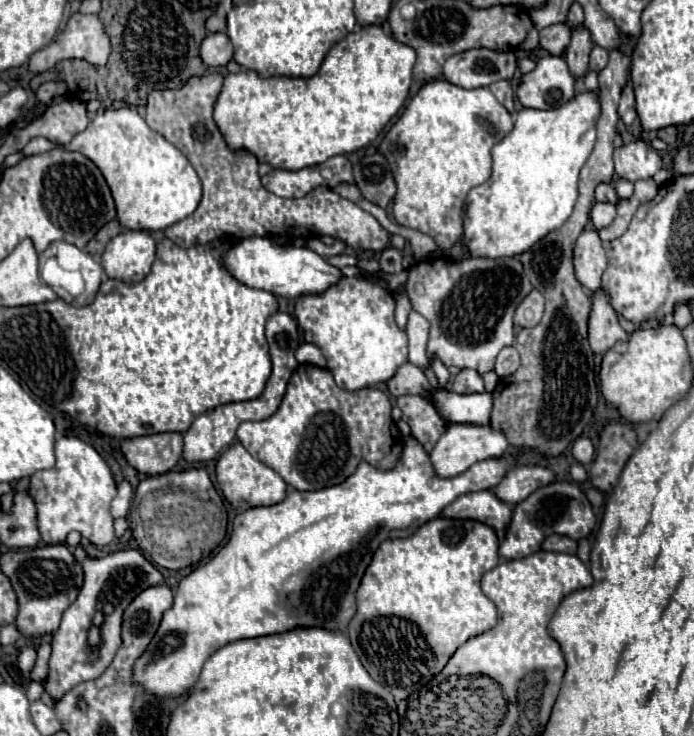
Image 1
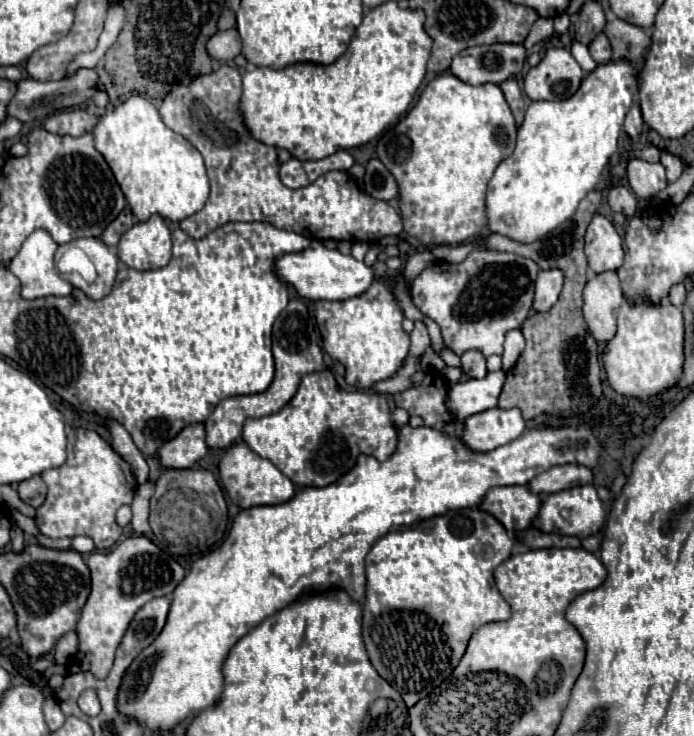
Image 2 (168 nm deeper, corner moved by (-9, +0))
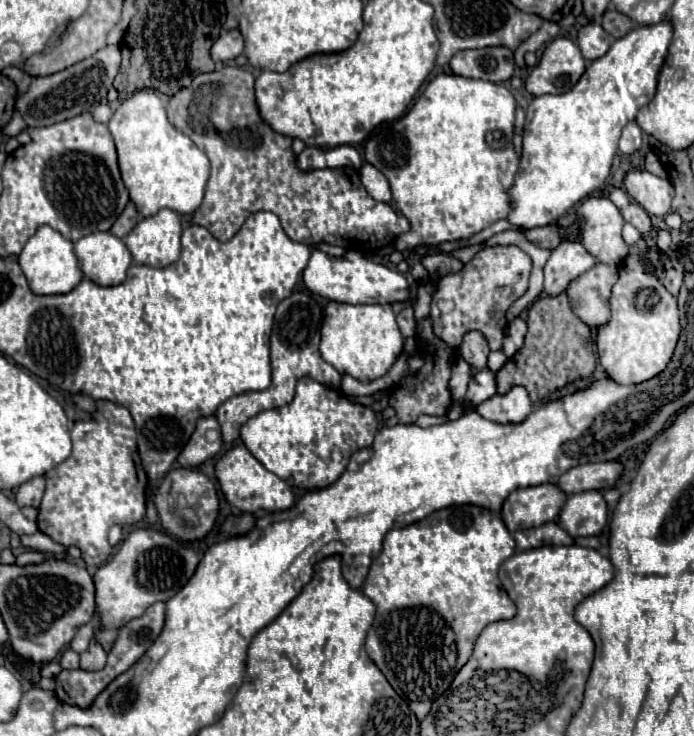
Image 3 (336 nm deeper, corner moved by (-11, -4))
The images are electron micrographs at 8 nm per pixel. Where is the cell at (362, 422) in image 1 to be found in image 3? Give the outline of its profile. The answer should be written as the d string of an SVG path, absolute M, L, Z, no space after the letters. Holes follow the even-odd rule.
M304 377L298 381L292 403L278 407L278 409L262 411L242 425L242 443L268 471L272 471L274 475L278 475L290 485L312 491L312 489L324 489L332 485L346 469L352 453L356 453L358 449L370 447L376 433L378 433L378 417L370 407L352 403L340 391L328 389L320 385L318 381Z

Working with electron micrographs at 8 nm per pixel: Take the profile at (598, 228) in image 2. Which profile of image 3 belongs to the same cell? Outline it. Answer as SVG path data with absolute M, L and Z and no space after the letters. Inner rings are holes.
M588 197L580 205L578 213L582 213L584 219L586 219L584 227L582 227L582 245L586 247L586 251L590 255L594 255L598 263L620 265L630 255L630 247L622 239L620 231L622 231L624 219L622 219L620 211L616 209L616 205L610 199L604 199L604 197Z

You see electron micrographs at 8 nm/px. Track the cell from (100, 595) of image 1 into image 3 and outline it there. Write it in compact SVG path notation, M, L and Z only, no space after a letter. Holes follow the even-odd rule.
M152 529L132 531L122 541L116 555L94 573L96 613L100 615L100 625L94 631L94 639L108 653L120 627L124 627L130 619L140 617L152 603L168 601L172 595L176 595L176 591L180 591L180 587L184 587L184 583L188 583L188 579L194 575L196 565L198 555L186 545L180 545L180 541L174 537Z

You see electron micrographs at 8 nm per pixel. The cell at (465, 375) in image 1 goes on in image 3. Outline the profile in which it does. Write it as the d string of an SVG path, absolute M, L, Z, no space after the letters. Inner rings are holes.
M470 331L470 333L464 337L462 345L458 347L458 353L460 353L460 357L462 357L474 371L486 369L486 359L488 359L490 349L488 349L486 339L484 339L478 331Z

